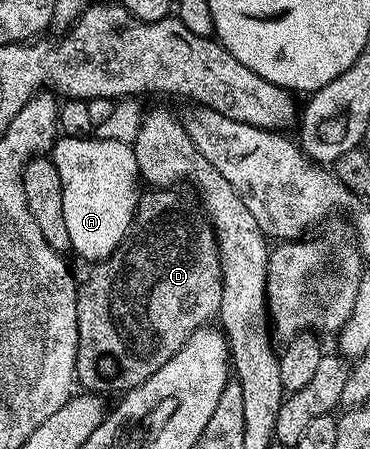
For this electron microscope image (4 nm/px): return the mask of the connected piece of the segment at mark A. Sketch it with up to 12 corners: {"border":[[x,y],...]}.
{"border":[[59,137],[70,250],[89,264],[125,240],[140,197],[133,145]]}

